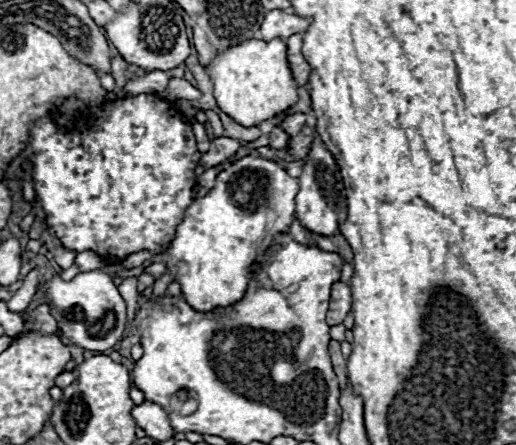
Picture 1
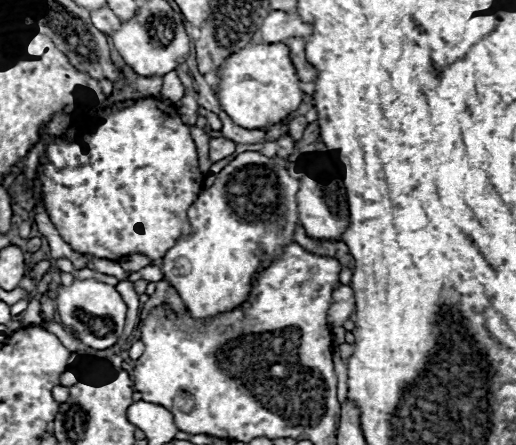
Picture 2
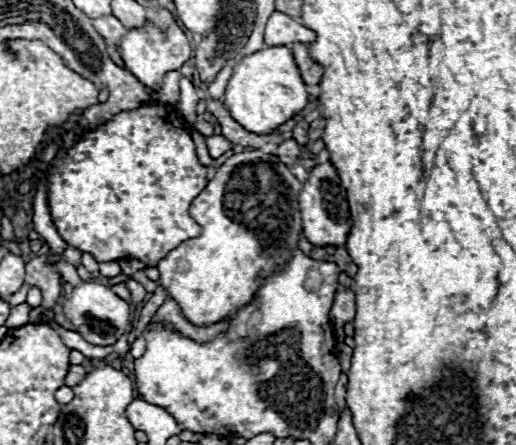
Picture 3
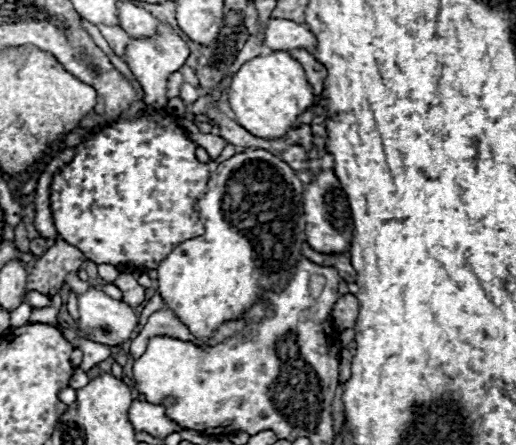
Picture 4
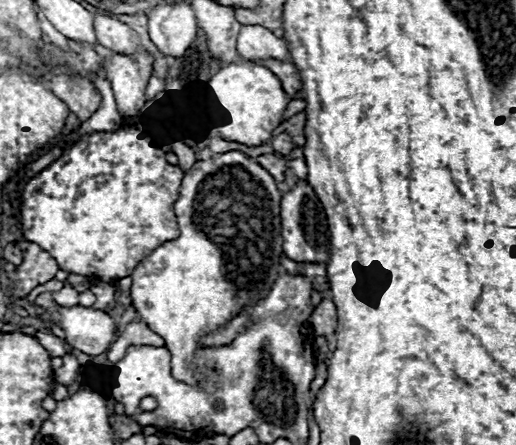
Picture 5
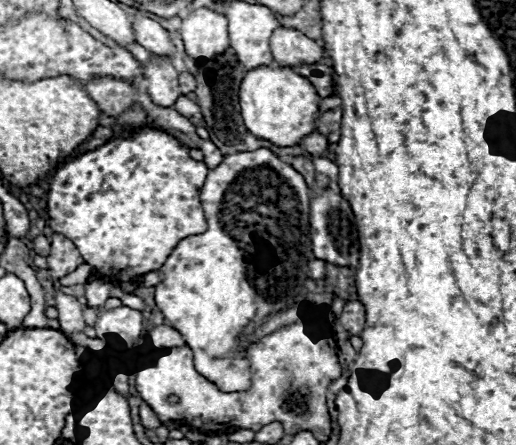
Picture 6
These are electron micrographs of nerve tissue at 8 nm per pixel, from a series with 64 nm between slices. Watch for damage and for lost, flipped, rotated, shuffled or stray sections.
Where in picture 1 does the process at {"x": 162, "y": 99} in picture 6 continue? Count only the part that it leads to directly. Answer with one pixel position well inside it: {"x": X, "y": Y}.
{"x": 152, "y": 35}

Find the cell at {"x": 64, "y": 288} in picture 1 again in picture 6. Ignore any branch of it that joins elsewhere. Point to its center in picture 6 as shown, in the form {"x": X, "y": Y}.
{"x": 121, "y": 328}

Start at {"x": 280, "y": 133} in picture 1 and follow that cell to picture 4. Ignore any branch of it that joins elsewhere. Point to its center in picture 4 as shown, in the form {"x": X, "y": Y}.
{"x": 296, "y": 157}

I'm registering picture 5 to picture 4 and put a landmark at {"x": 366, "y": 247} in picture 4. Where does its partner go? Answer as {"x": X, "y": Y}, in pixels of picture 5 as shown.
{"x": 340, "y": 248}

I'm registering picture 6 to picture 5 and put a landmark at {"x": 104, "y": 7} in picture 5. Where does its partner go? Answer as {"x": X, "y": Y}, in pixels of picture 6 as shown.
{"x": 135, "y": 1}

